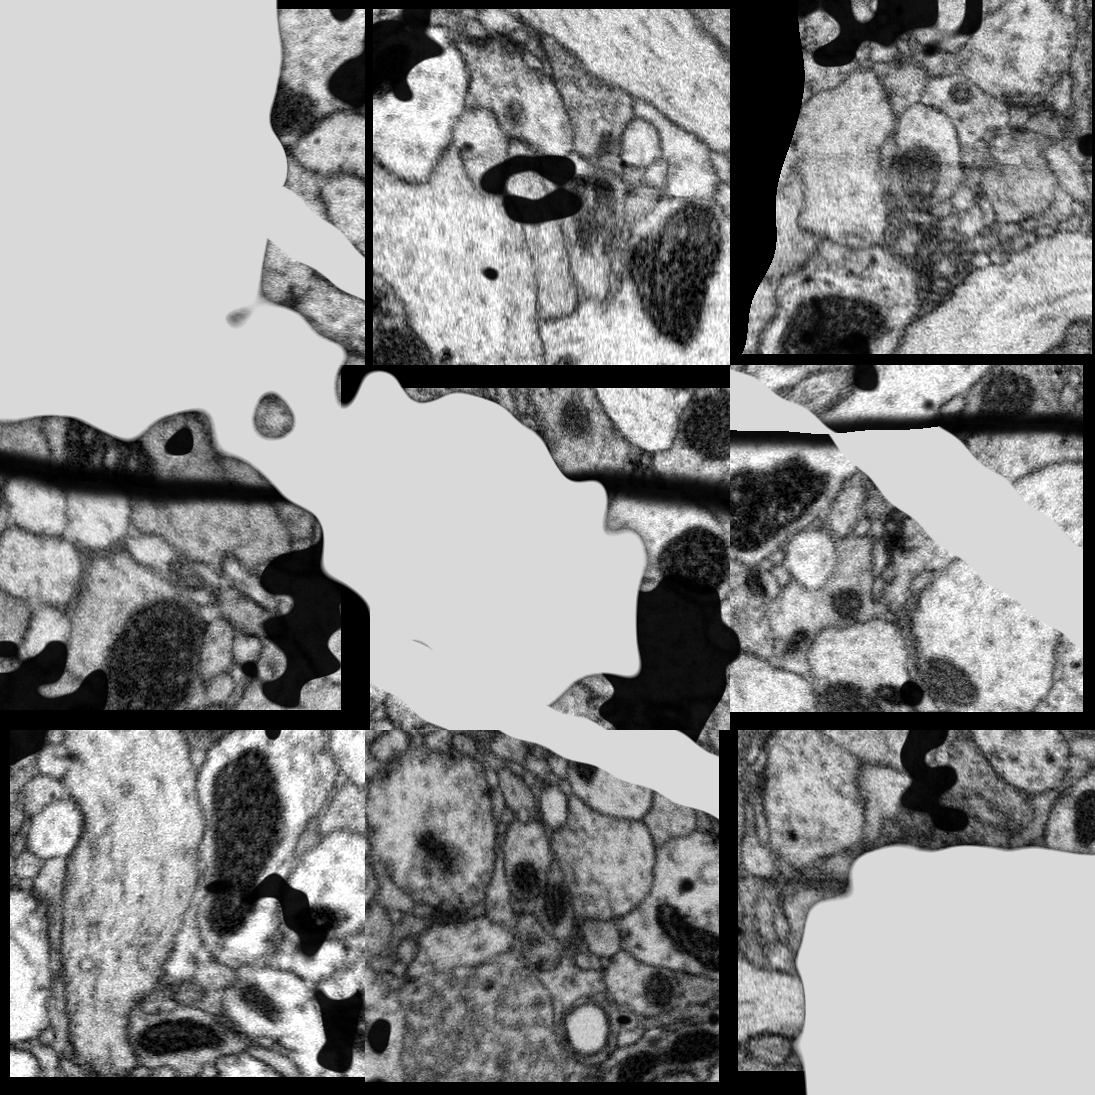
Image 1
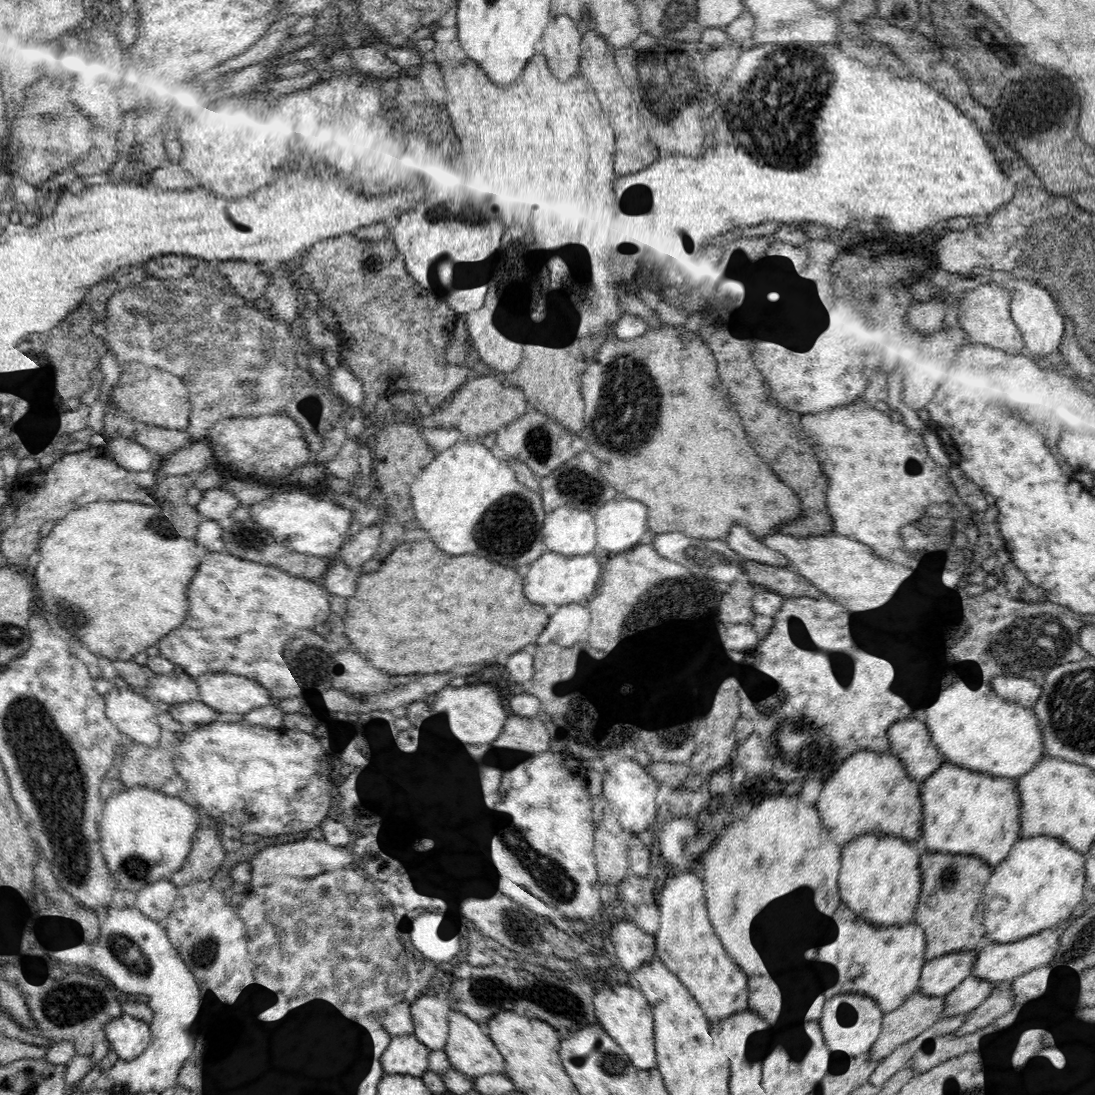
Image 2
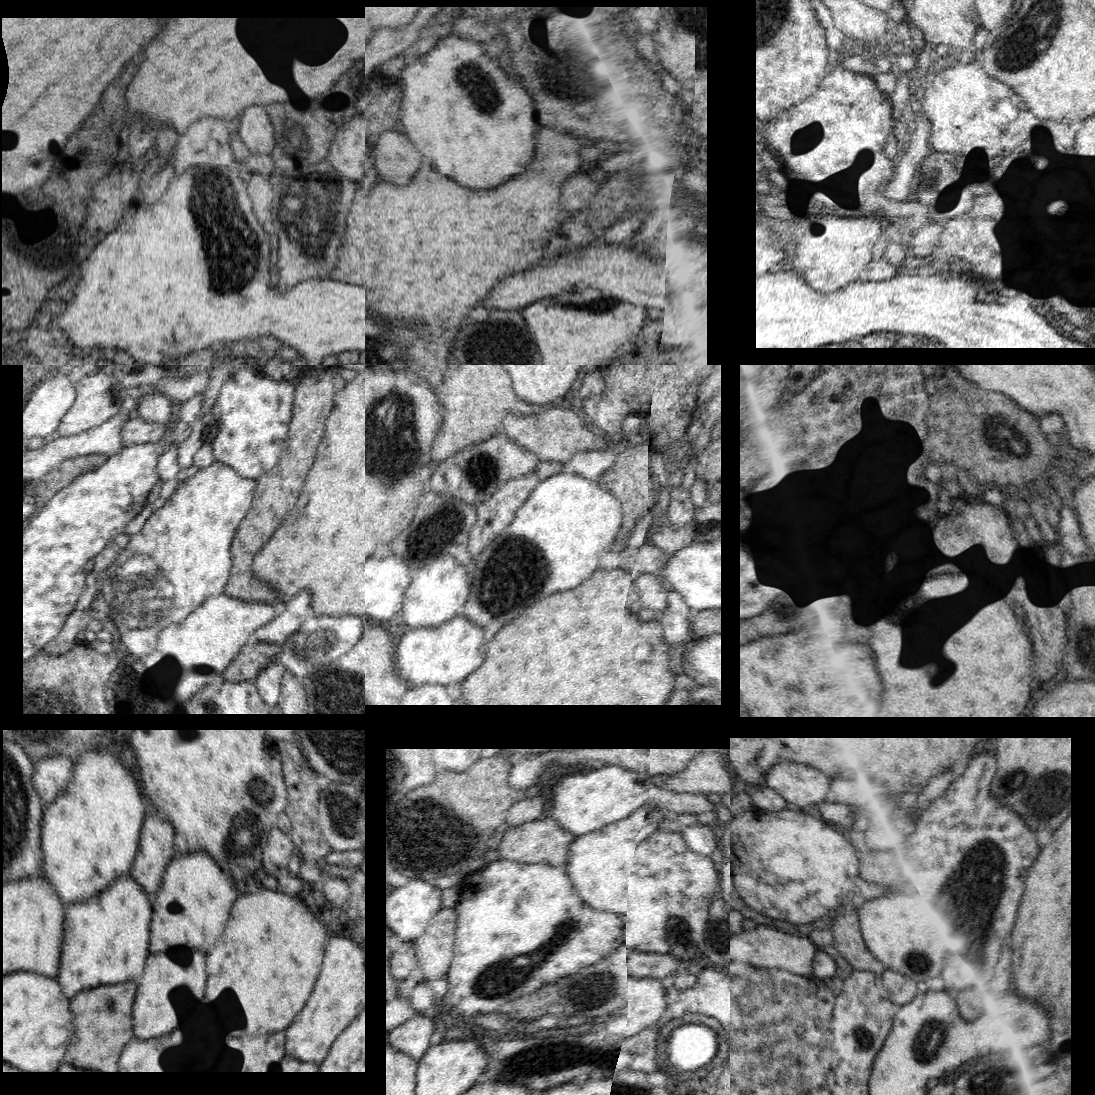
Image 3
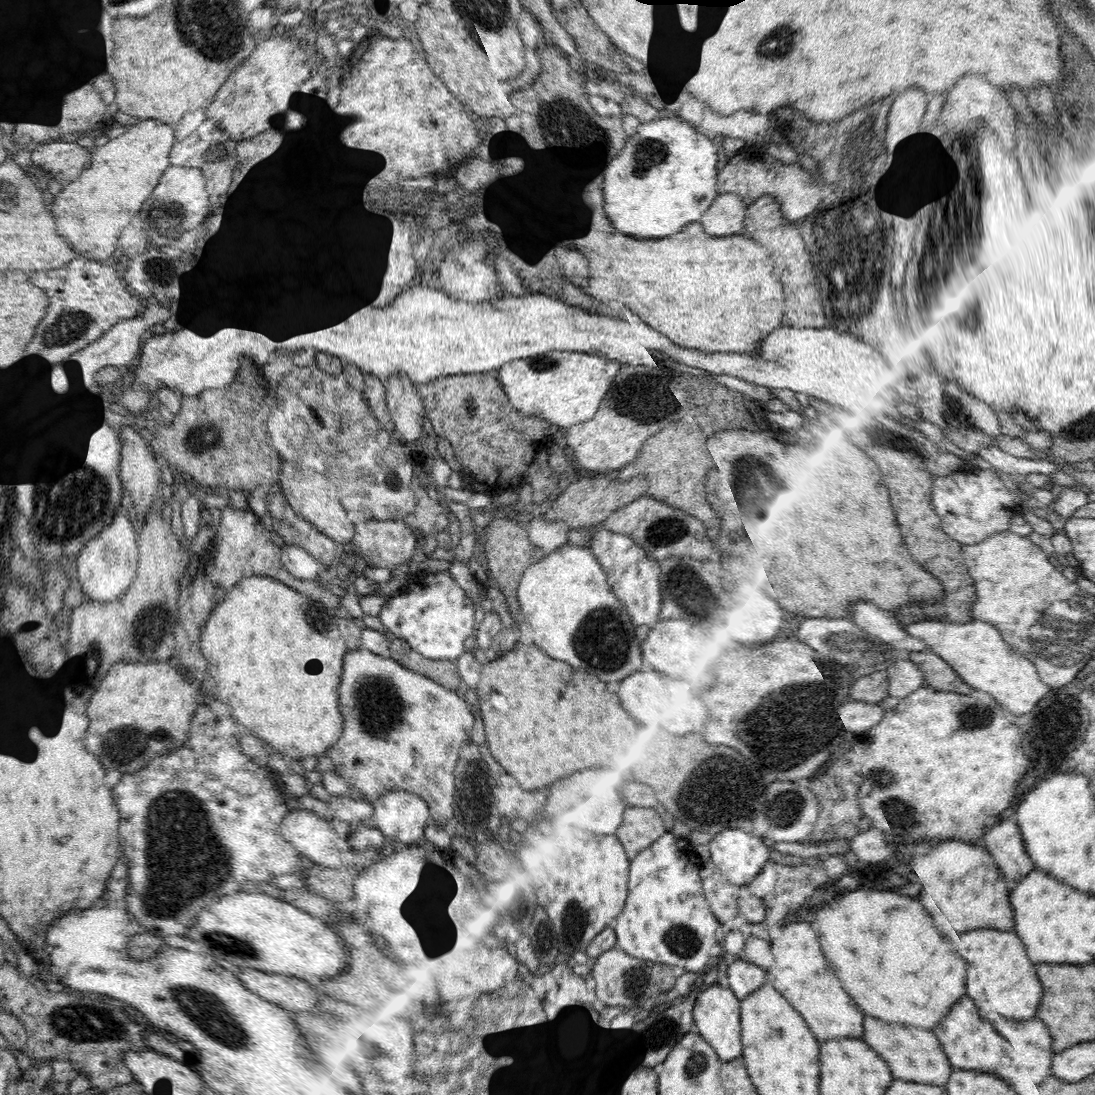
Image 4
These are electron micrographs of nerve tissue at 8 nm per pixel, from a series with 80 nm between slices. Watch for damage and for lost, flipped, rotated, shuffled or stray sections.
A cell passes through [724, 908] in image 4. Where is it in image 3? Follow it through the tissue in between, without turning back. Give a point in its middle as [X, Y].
[433, 946]

